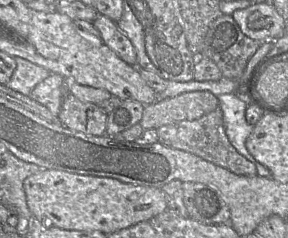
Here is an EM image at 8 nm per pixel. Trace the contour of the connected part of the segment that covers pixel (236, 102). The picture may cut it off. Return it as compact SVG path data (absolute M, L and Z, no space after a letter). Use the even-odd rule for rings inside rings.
M238 93L221 94L217 98L222 110L225 132L232 146L254 164L259 176L271 177L270 171L254 159L245 145L247 137L253 130L253 126L245 119L245 111L250 104L248 100Z

